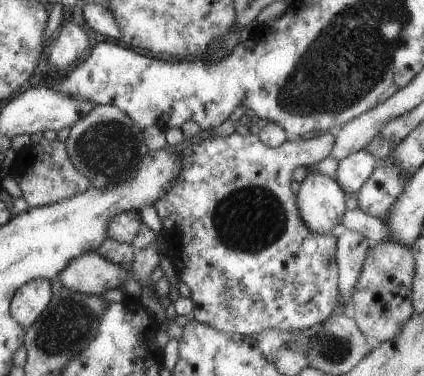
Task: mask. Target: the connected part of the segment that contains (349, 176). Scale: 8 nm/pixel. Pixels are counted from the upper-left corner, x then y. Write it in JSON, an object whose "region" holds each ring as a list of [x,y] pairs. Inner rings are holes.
{"region":[[[359,149],[338,161],[335,181],[345,195],[356,194],[377,164],[370,152]]]}

